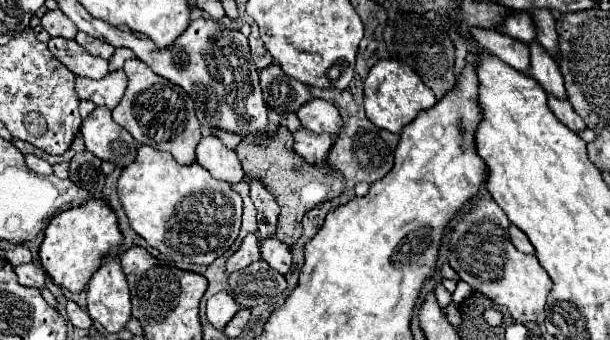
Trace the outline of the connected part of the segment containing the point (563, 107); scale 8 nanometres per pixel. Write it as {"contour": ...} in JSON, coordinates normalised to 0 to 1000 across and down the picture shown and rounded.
{"contour":[[[898,279],[898,309],[902,309],[905,332],[908,332],[928,374],[934,374],[938,385],[951,385],[951,379],[961,374],[957,356],[951,350],[951,338],[938,321],[938,309],[934,309],[931,297],[921,297],[921,291],[908,285],[908,279]]]}

